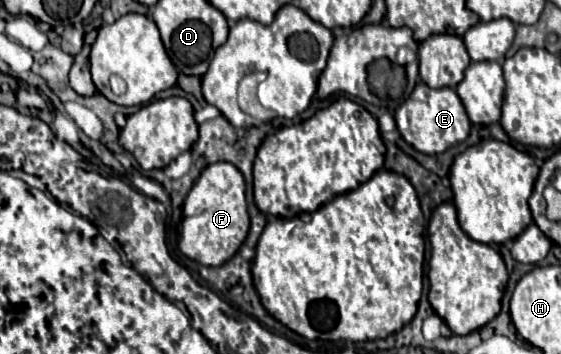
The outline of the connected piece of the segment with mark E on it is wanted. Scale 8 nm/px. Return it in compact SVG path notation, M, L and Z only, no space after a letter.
M419 82L411 96L397 108L395 122L405 142L423 154L441 154L449 146L463 142L471 130L469 116L457 92L453 88L429 88L423 82Z

